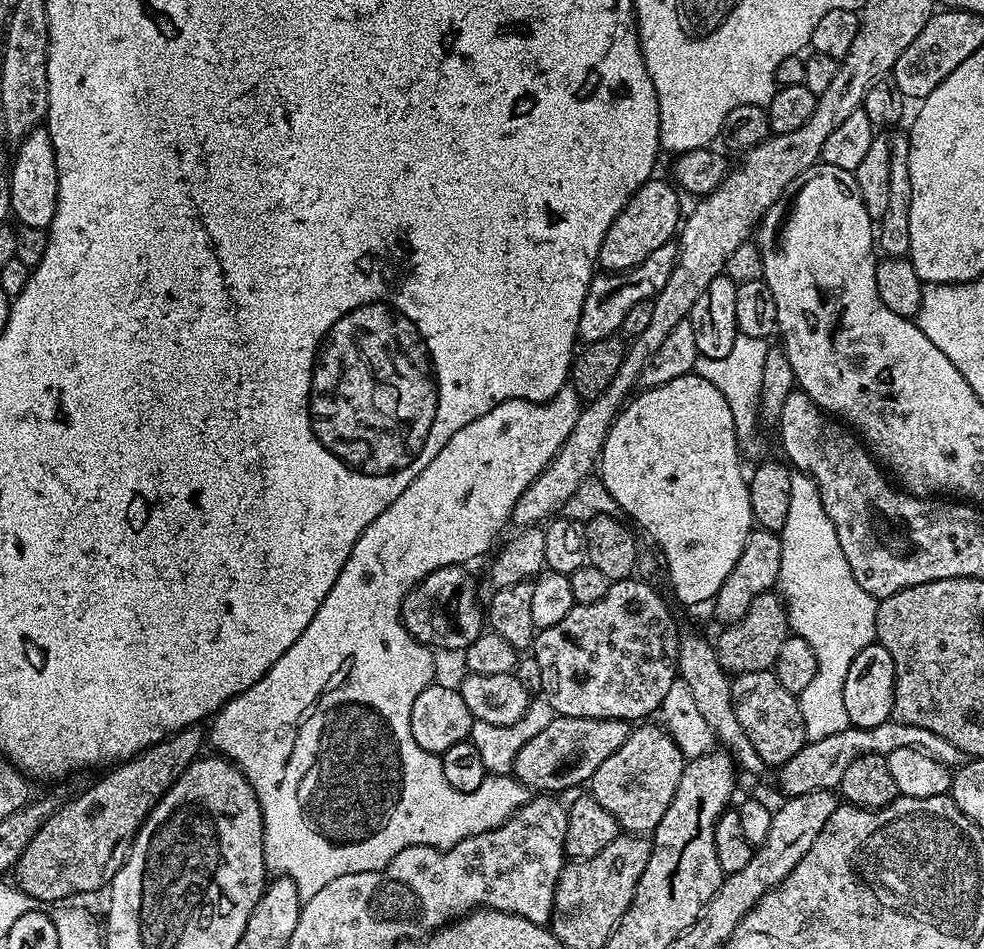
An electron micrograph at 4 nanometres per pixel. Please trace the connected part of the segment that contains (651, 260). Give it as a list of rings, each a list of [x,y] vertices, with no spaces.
[[[669,242],[658,246],[658,250],[654,250],[654,254],[650,254],[638,266],[628,268],[624,272],[601,271],[593,275],[590,286],[586,290],[586,302],[582,302],[582,310],[578,318],[579,339],[591,342],[617,335],[630,306],[643,300],[652,300],[662,290],[662,286],[670,282],[670,274],[676,265],[677,255],[677,245]]]

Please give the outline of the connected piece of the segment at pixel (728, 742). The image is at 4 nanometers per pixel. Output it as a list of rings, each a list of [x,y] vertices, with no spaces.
[[[685,633],[681,635],[679,642],[679,654],[676,655],[677,675],[690,688],[695,703],[708,722],[708,726],[721,744],[732,757],[733,761],[744,771],[763,771],[764,765],[754,746],[750,745],[750,740],[746,735],[742,724],[738,722],[737,715],[734,714],[732,702],[731,679],[721,664],[718,662],[715,645],[696,634]]]

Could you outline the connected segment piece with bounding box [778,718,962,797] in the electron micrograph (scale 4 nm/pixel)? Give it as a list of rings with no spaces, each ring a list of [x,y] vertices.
[[[893,718],[882,722],[882,726],[873,728],[848,728],[838,734],[832,734],[821,741],[809,740],[790,758],[790,762],[779,765],[780,788],[785,797],[795,796],[798,792],[823,792],[825,790],[839,789],[842,782],[842,774],[850,767],[857,756],[888,756],[894,750],[902,750],[902,746],[920,748],[926,754],[938,758],[938,762],[949,766],[961,763],[962,753],[954,742],[946,742],[938,734],[930,734],[930,730],[922,730],[922,726],[910,726],[902,724]]]

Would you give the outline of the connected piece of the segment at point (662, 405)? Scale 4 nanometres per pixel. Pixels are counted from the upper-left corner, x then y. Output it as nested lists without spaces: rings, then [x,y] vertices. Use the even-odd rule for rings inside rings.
[[[695,374],[637,391],[620,409],[606,434],[598,478],[610,490],[617,509],[641,533],[652,535],[662,553],[663,567],[668,567],[668,580],[684,604],[715,601],[726,574],[734,570],[734,562],[738,562],[738,554],[742,554],[742,546],[754,530],[748,480],[740,469],[740,448],[734,414],[730,414],[722,390]]]

